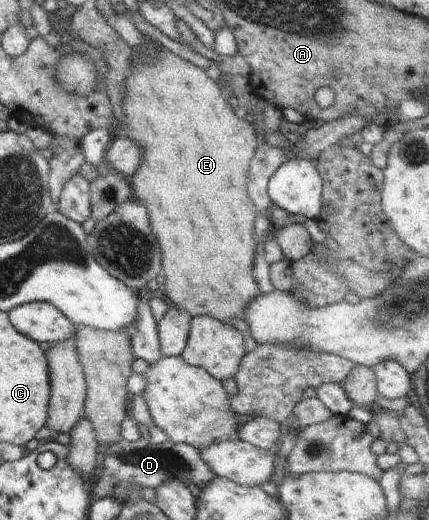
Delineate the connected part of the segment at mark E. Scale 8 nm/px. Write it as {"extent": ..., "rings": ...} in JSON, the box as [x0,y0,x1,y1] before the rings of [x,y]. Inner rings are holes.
{"extent":[120,33,262,325],"rings":[[[138,33],[139,36],[141,36],[142,41],[140,42],[139,46],[137,46],[135,52],[132,54],[132,57],[130,58],[130,67],[128,70],[128,77],[126,80],[126,93],[124,96],[123,101],[123,110],[125,113],[124,118],[124,132],[123,130],[120,131],[122,135],[125,137],[129,137],[131,140],[134,140],[142,150],[142,159],[139,163],[139,166],[136,168],[135,174],[129,178],[130,186],[132,187],[133,192],[133,198],[137,199],[139,202],[143,203],[147,208],[148,211],[151,214],[151,218],[149,218],[149,222],[151,222],[151,230],[153,231],[153,234],[157,237],[157,242],[159,243],[159,246],[161,246],[161,256],[163,256],[163,270],[161,272],[165,272],[165,278],[166,282],[164,284],[166,295],[169,297],[169,300],[173,302],[173,304],[176,304],[177,307],[180,309],[186,310],[192,317],[197,315],[207,315],[213,318],[216,318],[217,320],[220,320],[221,322],[224,322],[227,325],[231,325],[230,322],[228,323],[227,320],[229,318],[233,317],[240,317],[244,319],[244,310],[245,306],[247,306],[247,303],[250,303],[249,300],[253,300],[257,294],[259,294],[259,288],[257,288],[257,284],[255,284],[255,280],[253,280],[253,272],[251,272],[251,264],[253,264],[253,258],[255,258],[255,248],[256,248],[256,242],[253,239],[253,227],[255,224],[255,207],[252,203],[252,200],[249,198],[248,195],[248,174],[250,169],[250,160],[252,159],[252,156],[255,154],[258,142],[260,139],[262,139],[259,135],[255,133],[255,129],[253,129],[254,125],[250,119],[245,115],[240,115],[239,113],[236,113],[235,110],[233,110],[233,106],[229,104],[228,99],[226,98],[225,94],[222,93],[222,90],[220,89],[220,86],[215,82],[214,80],[211,80],[209,78],[209,75],[206,73],[205,68],[197,67],[196,65],[193,65],[189,60],[185,59],[184,57],[181,57],[172,51],[169,51],[169,49],[165,47],[158,46],[151,46],[149,47],[149,43],[151,41],[149,36],[144,36],[142,33]]]}

